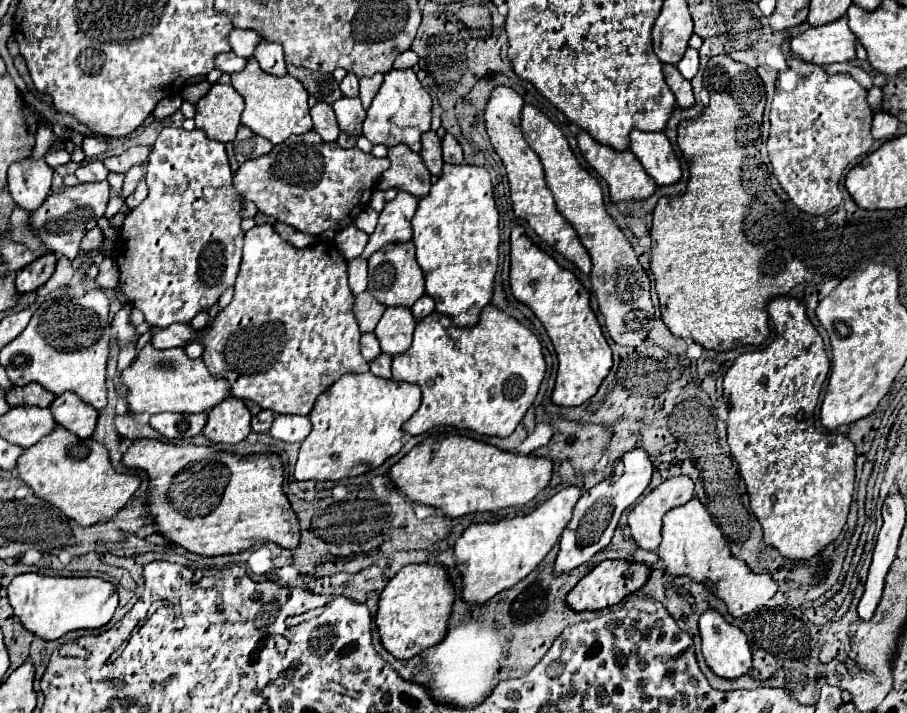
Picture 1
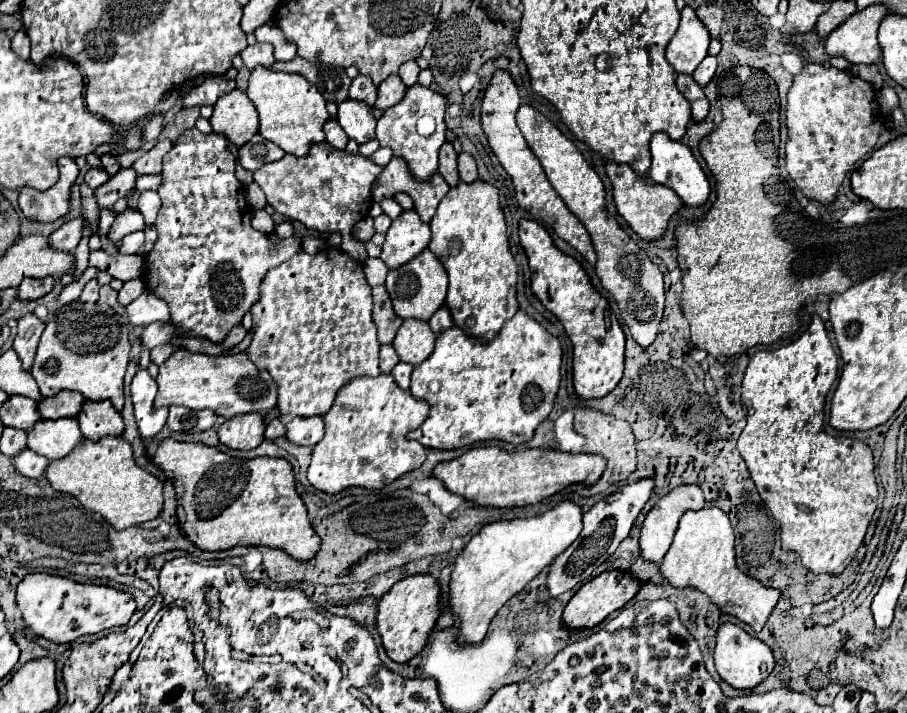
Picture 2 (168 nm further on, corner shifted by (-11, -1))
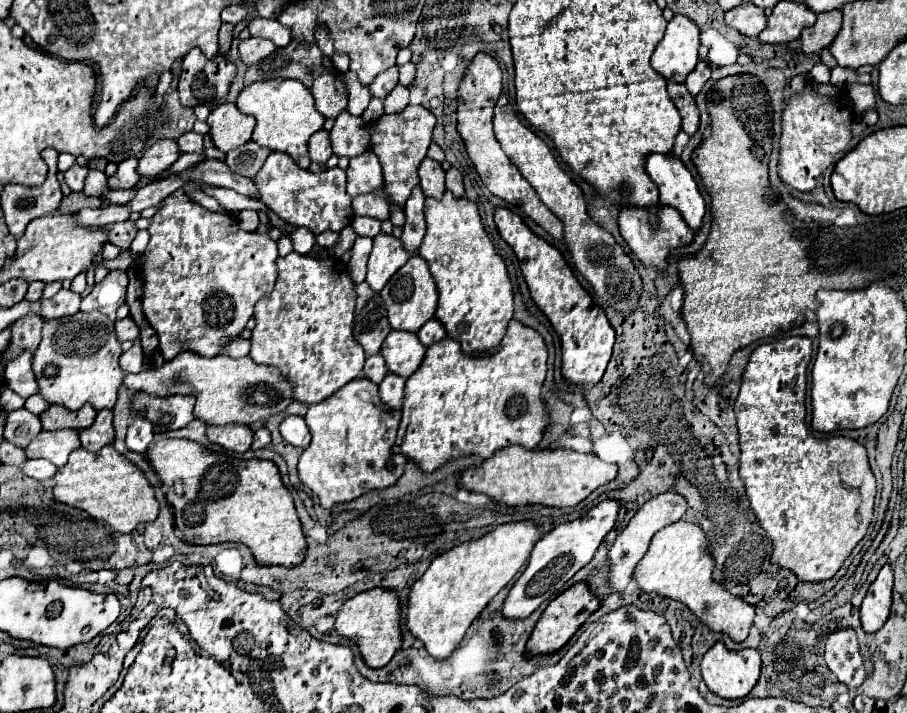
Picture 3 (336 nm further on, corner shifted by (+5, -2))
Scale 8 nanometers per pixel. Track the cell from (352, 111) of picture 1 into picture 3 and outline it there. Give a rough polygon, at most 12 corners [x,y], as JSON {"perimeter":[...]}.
{"perimeter":[[342,110],[330,130],[336,156],[370,148],[368,124]]}

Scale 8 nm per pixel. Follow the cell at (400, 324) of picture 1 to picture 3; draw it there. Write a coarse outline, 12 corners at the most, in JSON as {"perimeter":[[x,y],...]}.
{"perimeter":[[392,330],[382,344],[390,372],[408,378],[426,346],[414,332]]}

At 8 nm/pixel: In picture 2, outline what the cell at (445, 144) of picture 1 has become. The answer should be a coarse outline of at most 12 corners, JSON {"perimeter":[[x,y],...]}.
{"perimeter":[[468,153],[458,155],[458,171],[464,183],[478,179],[476,163]]}

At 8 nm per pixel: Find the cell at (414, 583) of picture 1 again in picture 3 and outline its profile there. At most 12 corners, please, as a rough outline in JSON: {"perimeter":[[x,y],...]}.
{"perimeter":[[388,588],[356,594],[334,630],[358,644],[370,668],[402,646],[400,598]]}

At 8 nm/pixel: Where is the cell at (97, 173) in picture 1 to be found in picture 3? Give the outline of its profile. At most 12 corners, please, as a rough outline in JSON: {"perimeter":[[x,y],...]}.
{"perimeter":[[74,164],[64,172],[72,192],[84,186],[86,168]]}

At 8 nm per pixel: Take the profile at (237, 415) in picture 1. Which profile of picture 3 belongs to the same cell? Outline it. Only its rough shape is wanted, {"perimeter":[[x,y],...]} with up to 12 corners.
{"perimeter":[[244,424],[208,426],[206,436],[232,452],[246,452],[252,430]]}

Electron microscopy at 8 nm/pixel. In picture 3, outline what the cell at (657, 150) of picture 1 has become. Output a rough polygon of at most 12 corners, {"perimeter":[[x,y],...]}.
{"perimeter":[[648,154],[646,172],[660,204],[676,208],[692,230],[704,198],[674,154]]}

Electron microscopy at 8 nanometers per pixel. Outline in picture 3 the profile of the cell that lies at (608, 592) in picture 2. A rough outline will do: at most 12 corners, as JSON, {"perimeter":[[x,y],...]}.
{"perimeter":[[578,582],[540,616],[528,654],[560,650],[600,608]]}

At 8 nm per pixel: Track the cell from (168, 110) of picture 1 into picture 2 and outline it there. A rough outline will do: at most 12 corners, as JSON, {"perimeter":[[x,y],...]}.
{"perimeter":[[208,77],[184,95],[184,107],[214,105],[234,79]]}

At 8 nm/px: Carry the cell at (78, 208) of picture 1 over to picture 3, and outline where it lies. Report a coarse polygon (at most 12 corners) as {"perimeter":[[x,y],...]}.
{"perimeter":[[136,158],[118,164],[114,176],[108,178],[108,188],[132,188],[138,182]]}

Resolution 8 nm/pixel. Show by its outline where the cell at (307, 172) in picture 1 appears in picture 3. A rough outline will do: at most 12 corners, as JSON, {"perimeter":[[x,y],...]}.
{"perimeter":[[272,152],[252,182],[292,226],[354,220],[346,172],[314,174]]}

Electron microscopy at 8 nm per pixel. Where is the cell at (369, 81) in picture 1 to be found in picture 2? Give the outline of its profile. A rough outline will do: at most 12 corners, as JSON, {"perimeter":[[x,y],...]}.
{"perimeter":[[398,75],[378,85],[376,107],[396,105],[408,87]]}

